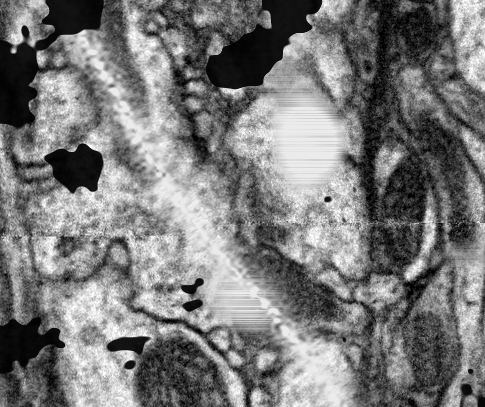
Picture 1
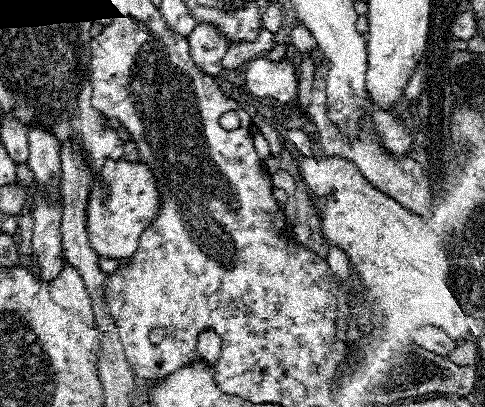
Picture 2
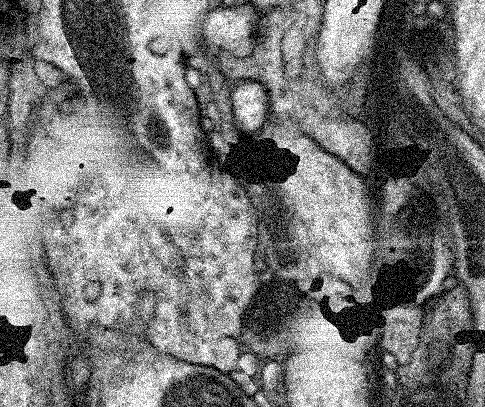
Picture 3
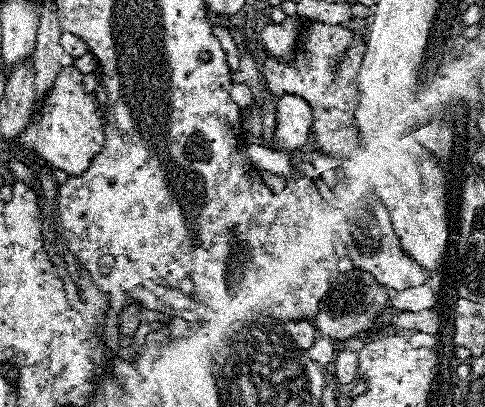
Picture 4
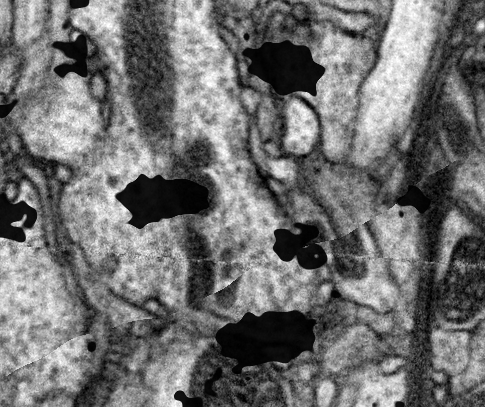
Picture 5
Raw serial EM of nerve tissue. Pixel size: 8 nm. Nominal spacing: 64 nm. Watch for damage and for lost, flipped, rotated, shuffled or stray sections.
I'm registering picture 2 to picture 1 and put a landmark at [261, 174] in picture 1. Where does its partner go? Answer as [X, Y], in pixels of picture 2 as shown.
[354, 261]

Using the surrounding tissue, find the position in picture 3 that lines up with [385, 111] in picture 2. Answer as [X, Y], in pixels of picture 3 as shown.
[339, 72]

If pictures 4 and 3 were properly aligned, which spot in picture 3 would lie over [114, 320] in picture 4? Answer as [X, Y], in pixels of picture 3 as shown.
[69, 366]

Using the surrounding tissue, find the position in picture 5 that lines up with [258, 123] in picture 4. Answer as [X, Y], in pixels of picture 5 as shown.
[265, 129]

